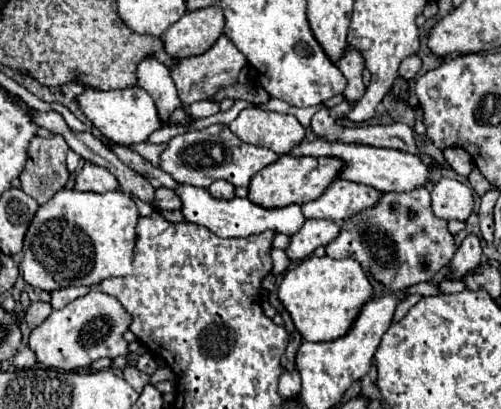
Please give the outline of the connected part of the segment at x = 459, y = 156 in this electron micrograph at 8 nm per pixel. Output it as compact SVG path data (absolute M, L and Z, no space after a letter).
M445 148L443 156L447 160L447 164L461 176L469 176L473 170L473 160L471 156L463 150L463 148Z

